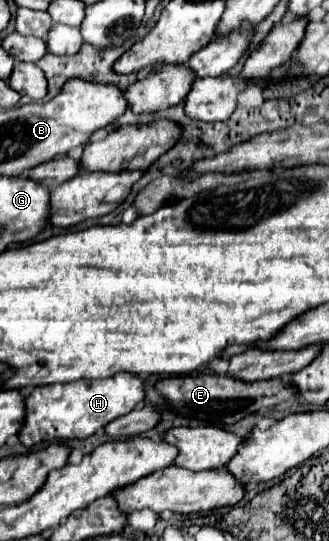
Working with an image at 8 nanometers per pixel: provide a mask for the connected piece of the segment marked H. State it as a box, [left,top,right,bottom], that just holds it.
[20,372,146,448]

